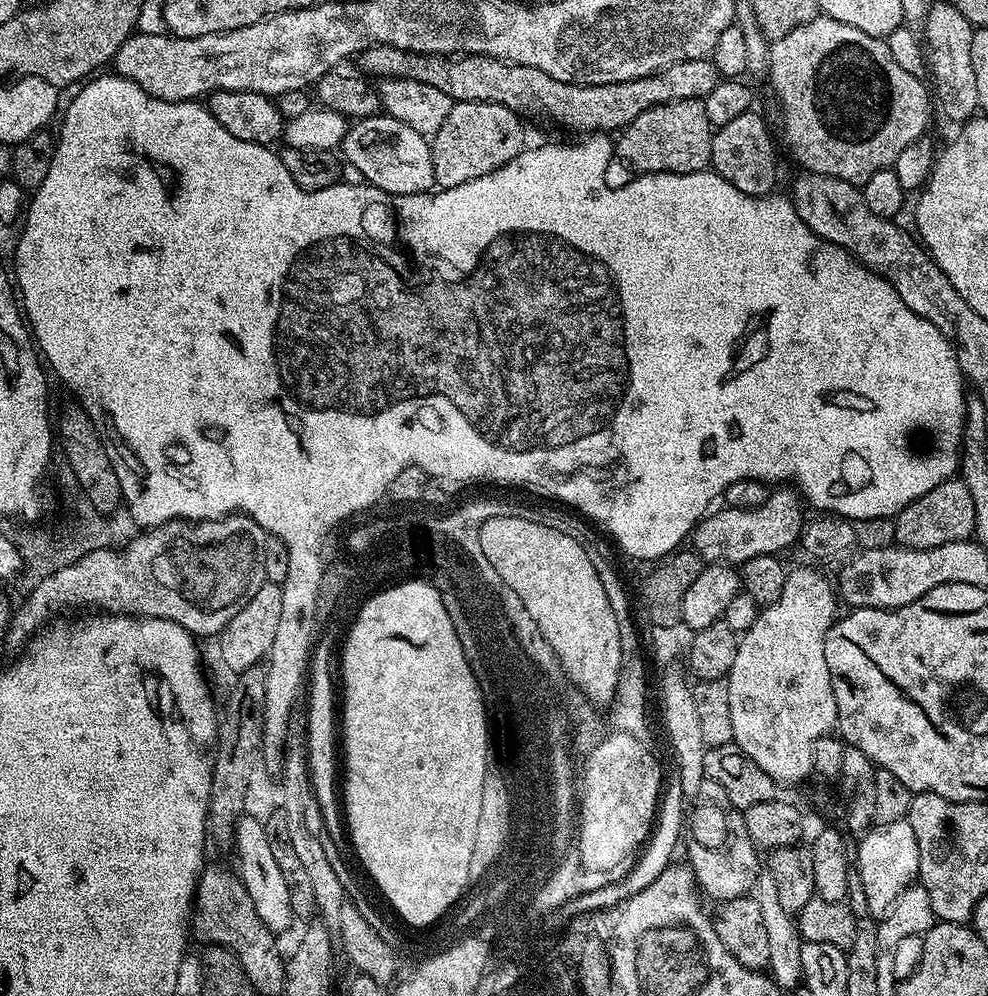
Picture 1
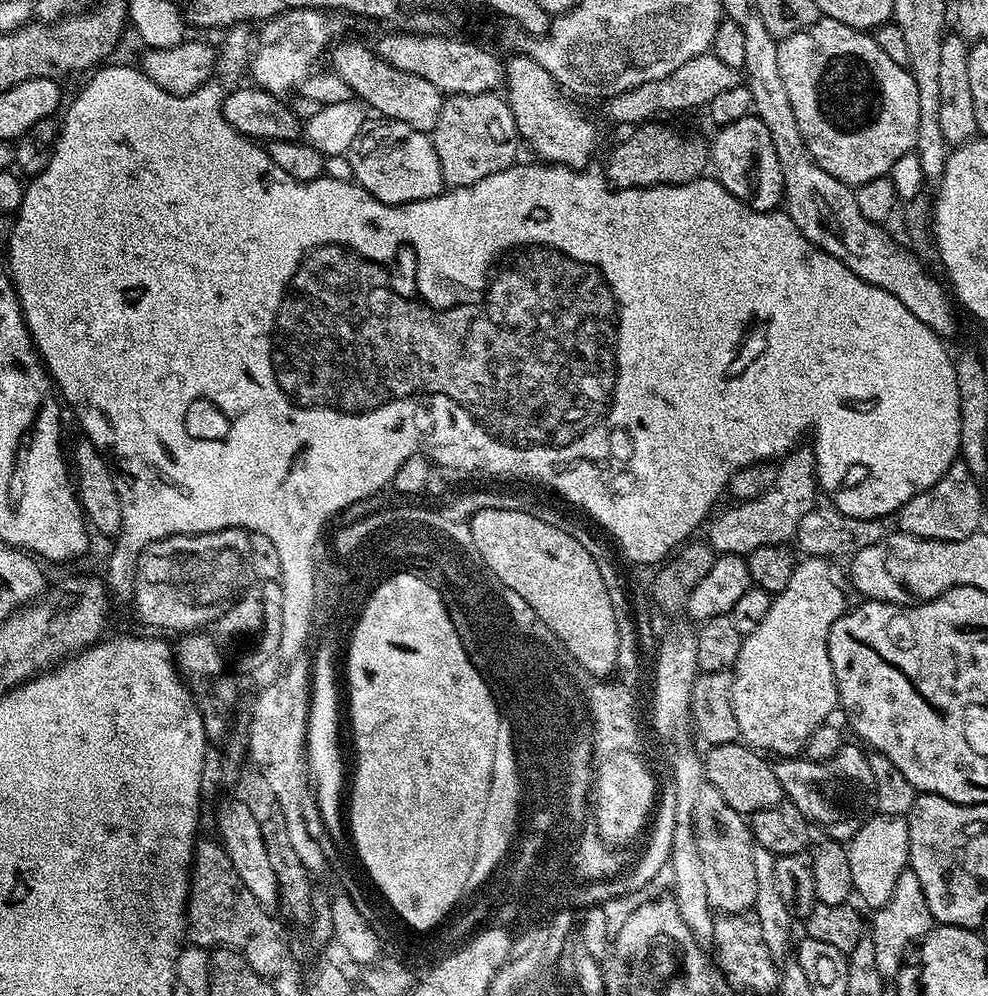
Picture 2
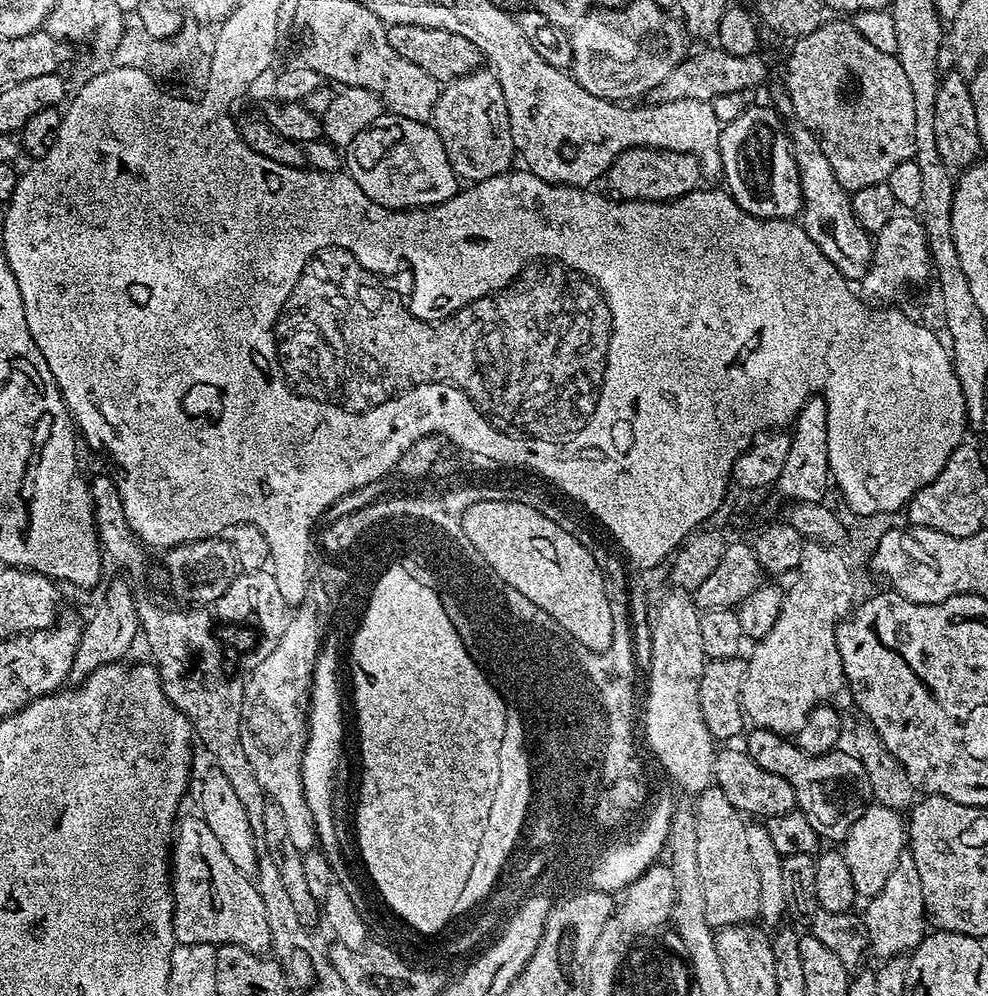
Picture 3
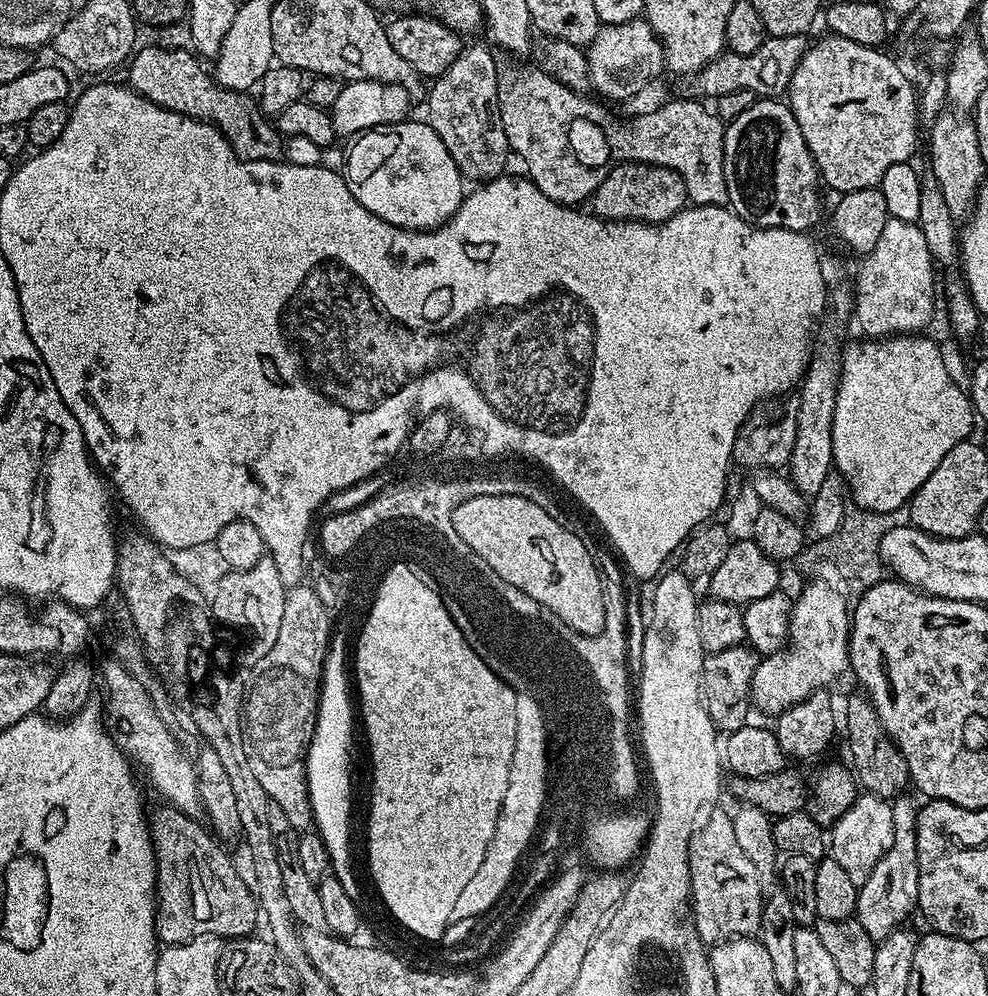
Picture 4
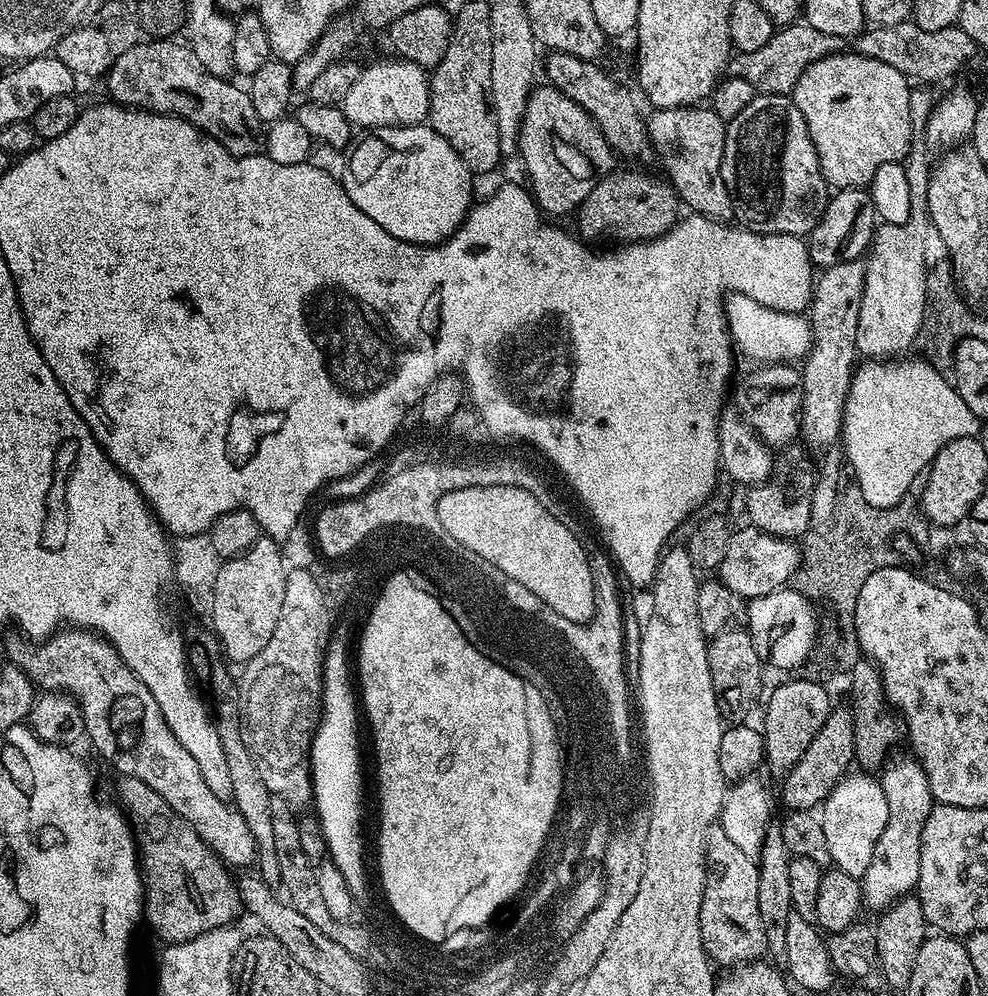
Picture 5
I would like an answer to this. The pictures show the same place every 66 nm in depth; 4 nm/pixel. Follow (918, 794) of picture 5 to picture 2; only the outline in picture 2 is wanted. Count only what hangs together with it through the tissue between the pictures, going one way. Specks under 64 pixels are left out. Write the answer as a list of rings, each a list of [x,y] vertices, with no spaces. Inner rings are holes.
[[[910,866],[898,874],[898,882],[894,882],[894,894],[871,916],[870,935],[874,942],[874,959],[878,961],[878,970],[886,978],[895,978],[905,963],[904,955],[908,947],[910,952],[913,945],[923,940],[934,927],[930,906],[926,906],[926,894],[922,894],[922,882],[918,882],[918,874],[914,874]]]

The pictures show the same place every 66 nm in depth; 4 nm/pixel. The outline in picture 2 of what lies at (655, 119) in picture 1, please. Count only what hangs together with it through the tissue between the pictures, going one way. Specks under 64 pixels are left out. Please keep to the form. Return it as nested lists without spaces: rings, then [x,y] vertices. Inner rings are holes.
[[[649,122],[633,127],[632,132],[608,156],[606,176],[616,188],[653,188],[659,184],[685,184],[701,179],[705,175],[704,167],[710,164],[710,144],[700,136],[687,136],[664,122]]]

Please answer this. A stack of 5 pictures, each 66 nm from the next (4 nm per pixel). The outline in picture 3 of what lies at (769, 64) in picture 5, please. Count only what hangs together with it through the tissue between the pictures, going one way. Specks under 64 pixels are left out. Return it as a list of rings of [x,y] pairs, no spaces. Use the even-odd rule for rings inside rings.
[[[718,46],[711,47],[685,56],[681,64],[674,66],[674,70],[670,70],[670,74],[658,82],[658,86],[646,93],[647,99],[654,104],[678,102],[681,98],[698,98],[710,102],[722,94],[735,94],[737,90],[759,89],[759,84],[764,80],[763,55],[738,56],[726,54],[726,50]]]

